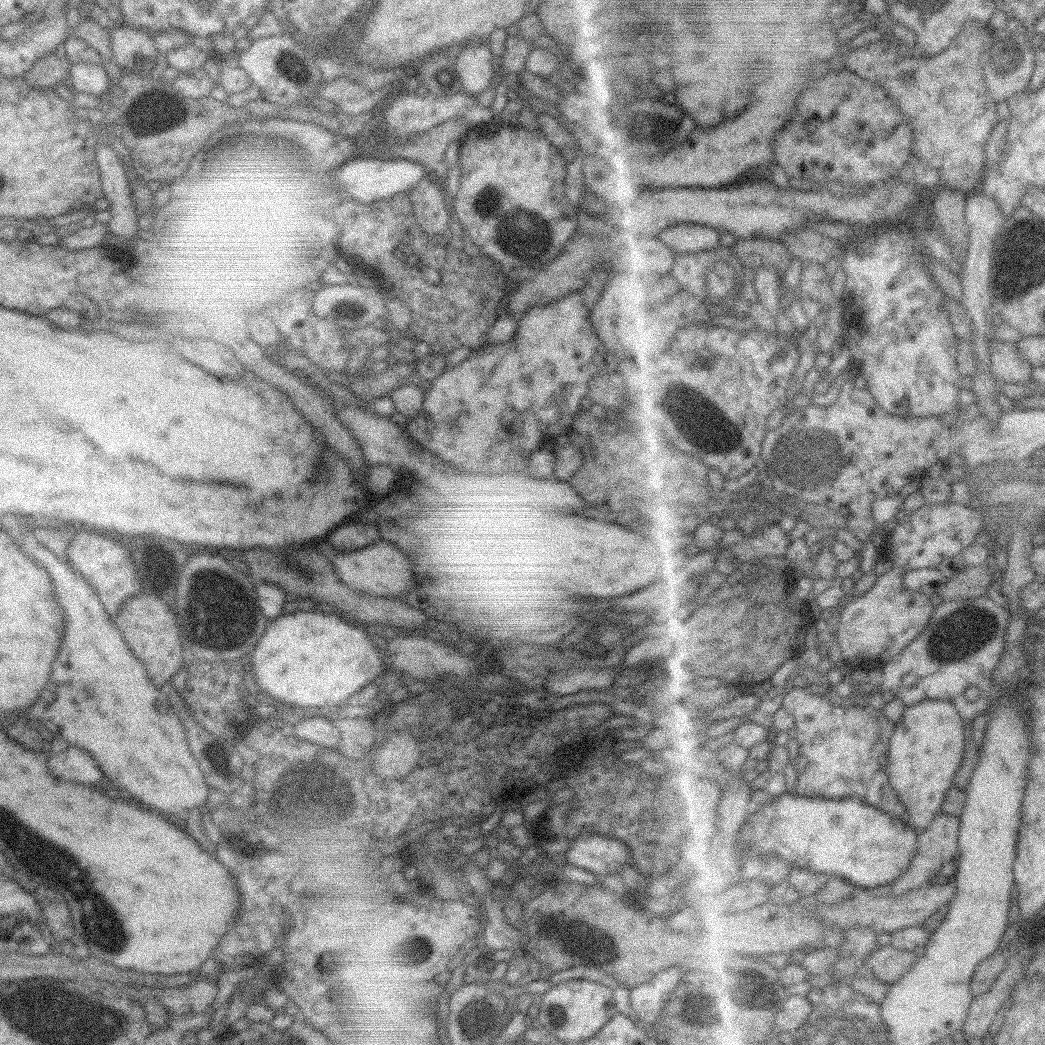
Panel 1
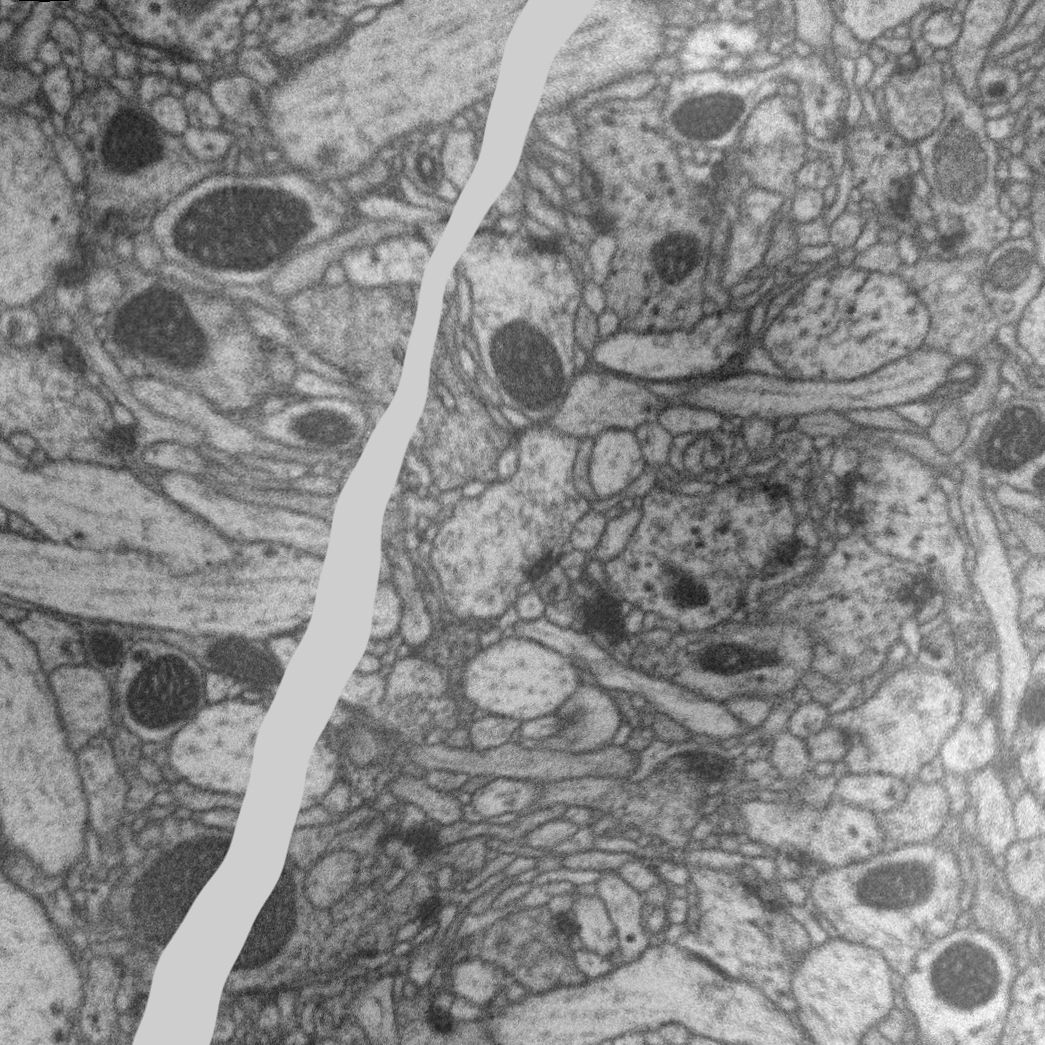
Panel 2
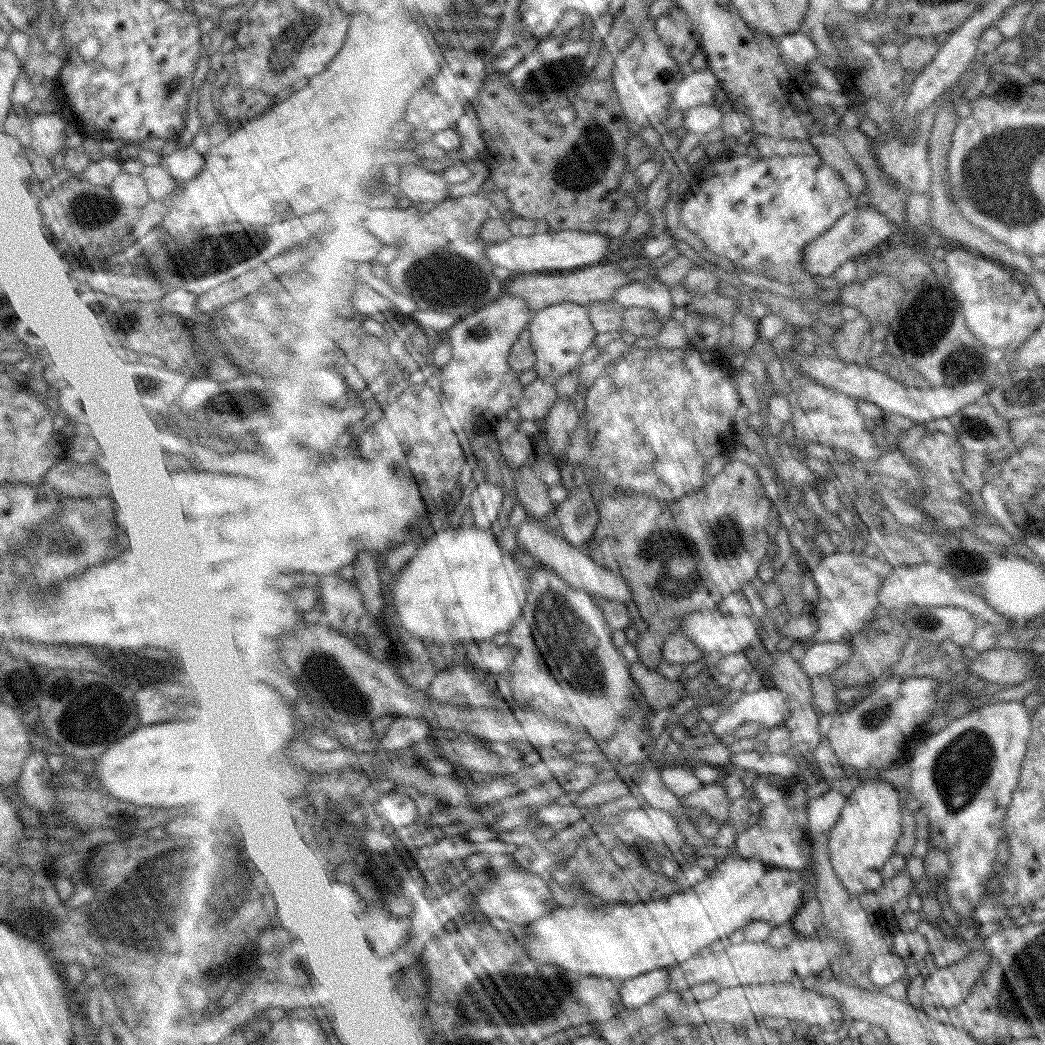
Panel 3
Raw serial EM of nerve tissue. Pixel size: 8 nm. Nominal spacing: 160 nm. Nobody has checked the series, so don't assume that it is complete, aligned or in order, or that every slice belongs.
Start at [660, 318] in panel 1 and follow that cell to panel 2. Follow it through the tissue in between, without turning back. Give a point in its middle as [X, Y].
[618, 530]

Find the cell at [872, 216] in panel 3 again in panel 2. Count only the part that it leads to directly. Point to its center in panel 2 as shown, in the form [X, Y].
[904, 382]

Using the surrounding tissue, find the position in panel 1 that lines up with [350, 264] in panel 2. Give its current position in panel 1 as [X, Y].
[363, 182]

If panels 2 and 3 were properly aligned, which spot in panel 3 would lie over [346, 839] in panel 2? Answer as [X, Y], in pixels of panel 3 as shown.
[341, 787]

